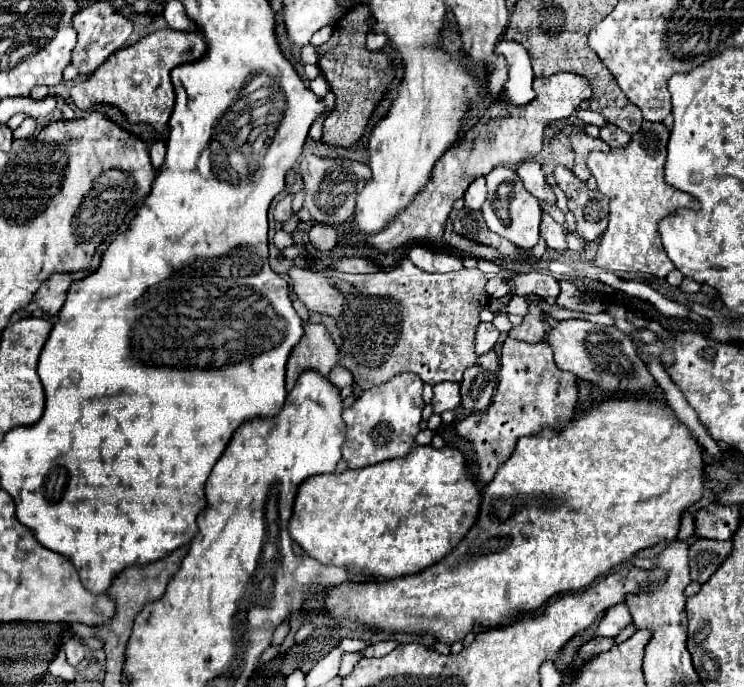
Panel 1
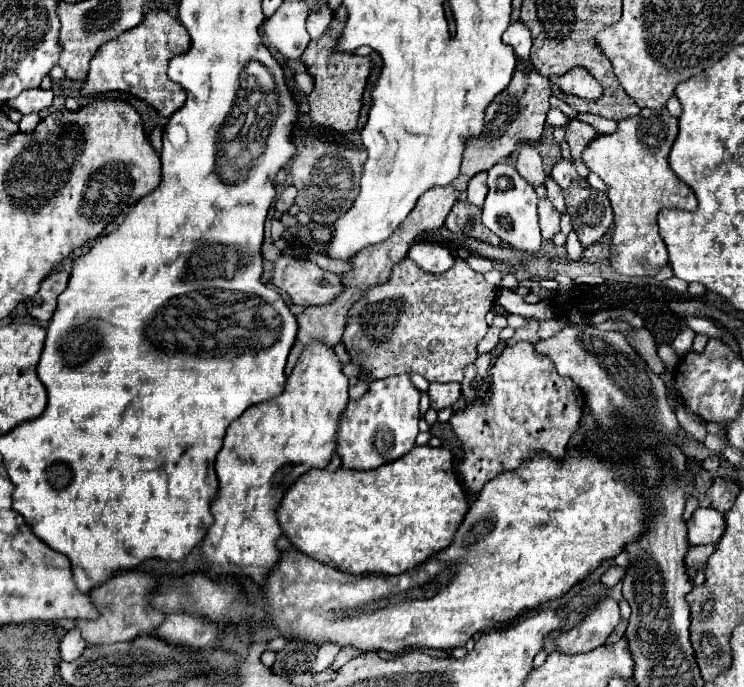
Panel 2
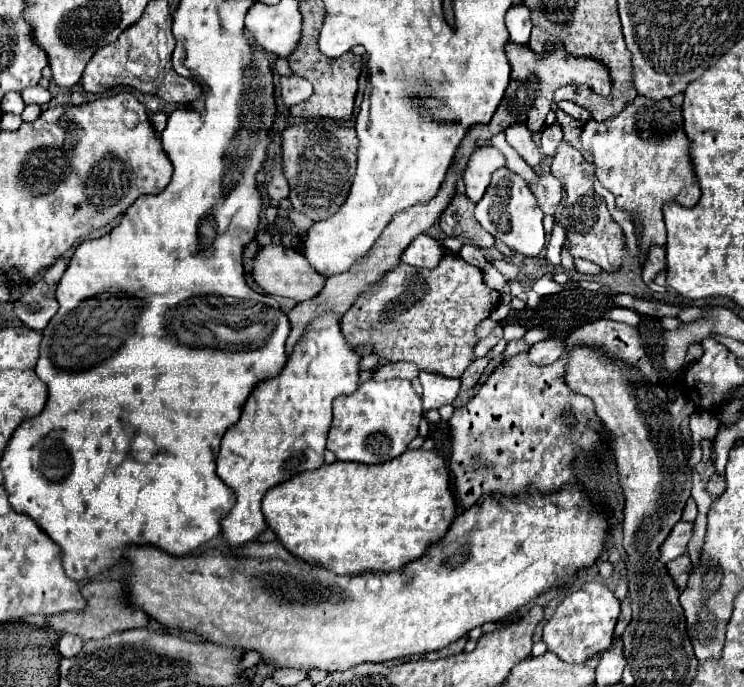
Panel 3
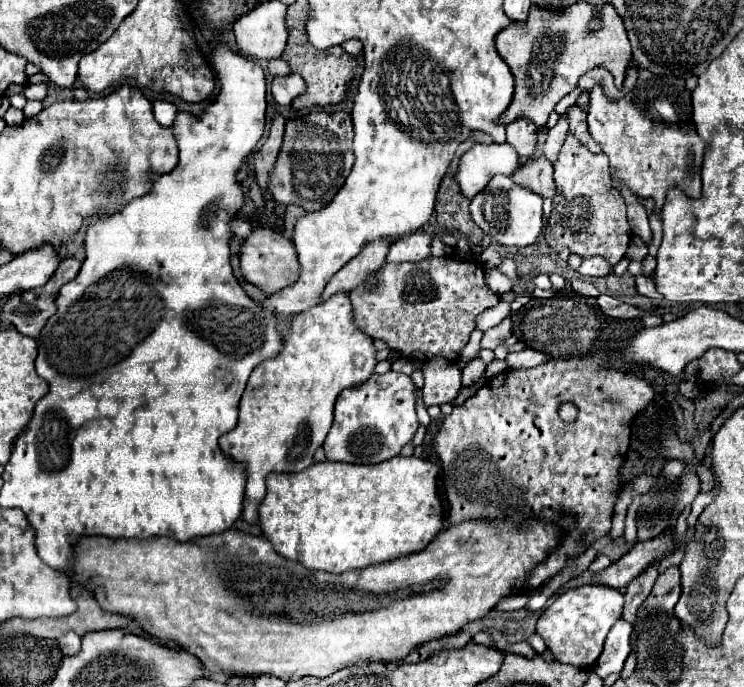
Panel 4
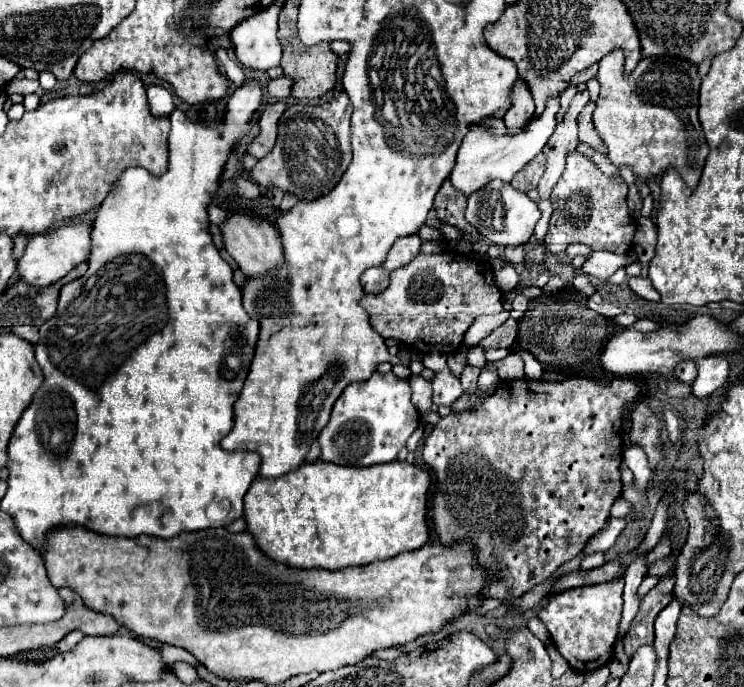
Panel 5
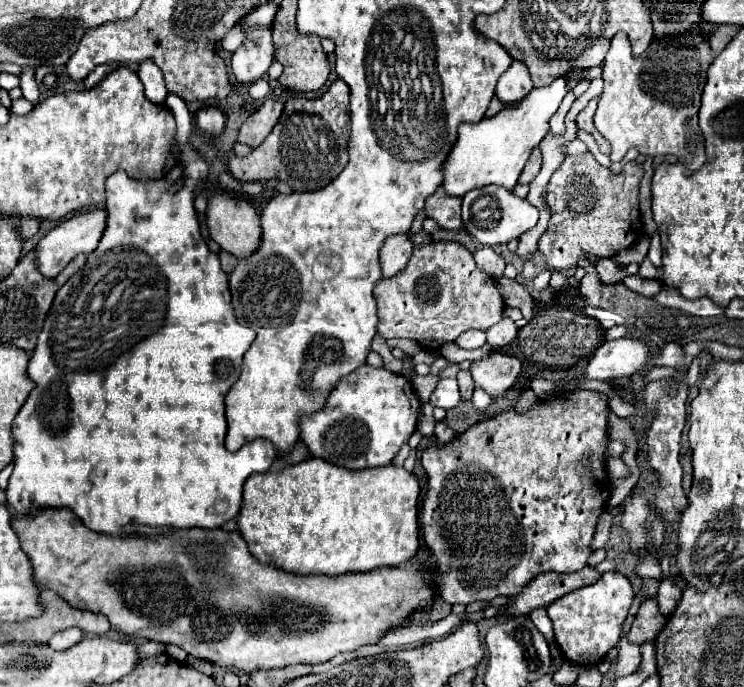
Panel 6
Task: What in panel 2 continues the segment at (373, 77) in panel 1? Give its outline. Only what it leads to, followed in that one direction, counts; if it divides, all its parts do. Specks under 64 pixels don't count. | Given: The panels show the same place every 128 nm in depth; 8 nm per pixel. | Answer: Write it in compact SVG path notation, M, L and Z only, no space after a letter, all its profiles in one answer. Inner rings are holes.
M338 8L332 14L330 32L326 30L320 38L310 40L308 48L300 56L300 60L306 66L306 72L314 78L314 90L306 98L306 102L310 106L308 116L310 116L310 120L314 124L330 126L330 128L340 130L340 132L352 132L356 128L356 122L358 122L358 114L360 114L360 106L362 106L364 82L366 82L366 78L370 74L372 60L362 58L362 56L358 58L358 56L352 56L352 54L332 52L332 46L336 44L336 36L332 34L332 24L336 24L336 28L344 28L344 24L346 24L346 10L344 8Z

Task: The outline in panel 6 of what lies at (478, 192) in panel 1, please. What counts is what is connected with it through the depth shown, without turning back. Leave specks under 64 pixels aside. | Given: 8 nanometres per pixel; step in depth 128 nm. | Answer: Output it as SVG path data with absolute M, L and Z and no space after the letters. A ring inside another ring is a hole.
M558 76L548 86L532 88L526 100L520 100L516 104L504 104L504 108L496 116L484 118L478 124L462 124L456 144L452 146L452 152L442 164L444 190L452 196L464 196L470 190L488 184L498 184L506 190L512 190L532 148L544 140L548 132L548 120L558 110L566 92L568 80L566 76Z

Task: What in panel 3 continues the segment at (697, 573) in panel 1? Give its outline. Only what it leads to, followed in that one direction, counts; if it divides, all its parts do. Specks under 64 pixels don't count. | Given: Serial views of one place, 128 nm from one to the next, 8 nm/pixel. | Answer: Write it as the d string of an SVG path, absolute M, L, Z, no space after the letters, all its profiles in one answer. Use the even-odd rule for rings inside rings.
M688 554L678 556L676 560L668 562L666 568L668 568L668 574L672 576L676 588L682 592L686 588L686 580L688 580L688 572L690 572L690 558L688 558Z

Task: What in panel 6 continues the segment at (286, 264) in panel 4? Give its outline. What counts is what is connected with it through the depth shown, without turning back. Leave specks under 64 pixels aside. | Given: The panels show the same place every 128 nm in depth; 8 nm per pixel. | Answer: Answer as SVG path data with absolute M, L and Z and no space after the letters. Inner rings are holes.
M226 192L214 194L208 200L206 224L208 224L212 240L222 250L234 254L236 258L244 258L244 256L248 256L250 252L254 252L258 248L258 242L260 242L260 218L258 218L256 208L244 198L234 198L234 196L228 196Z

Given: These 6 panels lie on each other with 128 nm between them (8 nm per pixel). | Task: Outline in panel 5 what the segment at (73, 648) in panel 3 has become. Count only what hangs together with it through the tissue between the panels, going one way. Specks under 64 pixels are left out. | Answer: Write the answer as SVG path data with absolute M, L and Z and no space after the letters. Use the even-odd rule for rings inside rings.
M70 632L70 634L66 634L60 642L58 642L58 650L60 652L66 652L66 650L72 650L80 640L84 638L84 634L82 632Z

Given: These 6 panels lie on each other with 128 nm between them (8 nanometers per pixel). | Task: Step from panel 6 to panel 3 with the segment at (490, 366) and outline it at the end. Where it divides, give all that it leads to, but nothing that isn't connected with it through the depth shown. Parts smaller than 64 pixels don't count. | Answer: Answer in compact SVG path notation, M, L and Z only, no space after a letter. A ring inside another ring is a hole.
M548 338L548 340L536 342L536 344L528 350L528 358L530 358L532 364L546 366L546 364L552 364L554 360L558 360L558 358L562 356L564 348L566 348L566 340Z

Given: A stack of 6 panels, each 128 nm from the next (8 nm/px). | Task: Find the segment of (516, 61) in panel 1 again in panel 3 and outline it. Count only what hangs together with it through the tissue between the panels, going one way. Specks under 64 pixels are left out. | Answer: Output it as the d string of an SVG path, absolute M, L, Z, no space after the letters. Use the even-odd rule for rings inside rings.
M512 4L512 8L506 12L506 26L510 32L510 40L516 44L526 44L530 38L530 12L522 4Z

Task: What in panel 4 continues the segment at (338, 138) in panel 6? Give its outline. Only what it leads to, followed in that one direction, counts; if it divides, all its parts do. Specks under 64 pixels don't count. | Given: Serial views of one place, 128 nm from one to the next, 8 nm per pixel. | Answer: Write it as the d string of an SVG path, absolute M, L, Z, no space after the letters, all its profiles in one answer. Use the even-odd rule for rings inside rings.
M310 112L286 122L284 142L270 172L268 192L276 202L300 204L304 210L320 210L342 188L354 164L350 112Z

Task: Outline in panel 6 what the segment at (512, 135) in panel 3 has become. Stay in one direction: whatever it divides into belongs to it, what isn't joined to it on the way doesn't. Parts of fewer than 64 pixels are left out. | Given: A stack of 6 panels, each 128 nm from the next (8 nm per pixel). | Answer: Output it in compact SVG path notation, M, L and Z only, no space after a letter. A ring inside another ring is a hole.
M514 60L510 64L510 68L498 78L496 96L504 104L514 104L514 102L522 100L532 88L534 88L534 84L530 80L528 68L524 68L524 64L520 64L518 60Z

